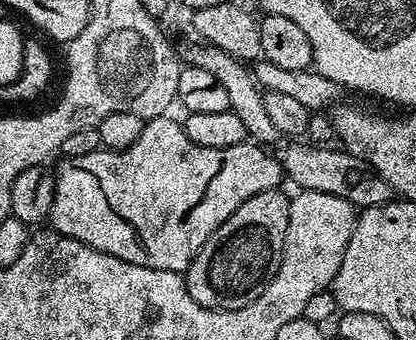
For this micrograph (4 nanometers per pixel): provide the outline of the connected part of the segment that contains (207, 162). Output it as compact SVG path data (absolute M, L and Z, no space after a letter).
M170 114L156 116L146 121L144 130L140 130L140 138L136 138L130 148L119 152L99 150L63 163L63 168L54 176L49 227L124 262L152 270L185 273L204 242L212 238L214 231L240 205L248 202L248 198L278 188L283 183L281 163L266 152L269 151L265 147L254 142L227 148L196 146L177 119L174 121Z

